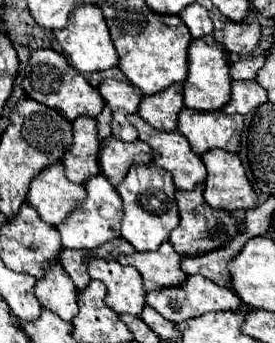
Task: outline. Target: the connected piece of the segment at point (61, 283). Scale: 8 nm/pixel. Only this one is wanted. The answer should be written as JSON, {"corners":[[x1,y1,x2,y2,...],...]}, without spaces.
{"corners":[[60,262,56,266,48,266,48,274,44,274,44,278,34,286,34,296,44,308,56,312,62,320,70,322,78,314,78,290]]}

